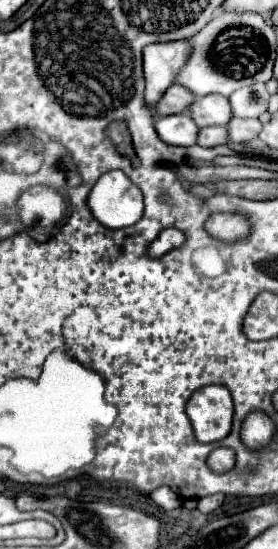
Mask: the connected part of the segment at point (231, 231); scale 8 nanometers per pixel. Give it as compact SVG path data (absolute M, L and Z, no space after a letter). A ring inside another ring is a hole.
M212 215L212 219L206 221L206 229L220 241L238 241L248 235L250 225L240 215Z

